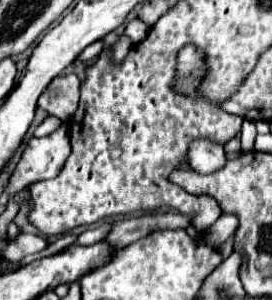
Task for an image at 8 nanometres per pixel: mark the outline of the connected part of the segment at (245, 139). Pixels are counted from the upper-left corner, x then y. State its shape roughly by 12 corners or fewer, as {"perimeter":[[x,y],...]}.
{"perimeter":[[244,121],[240,129],[242,151],[254,149],[254,121]]}

